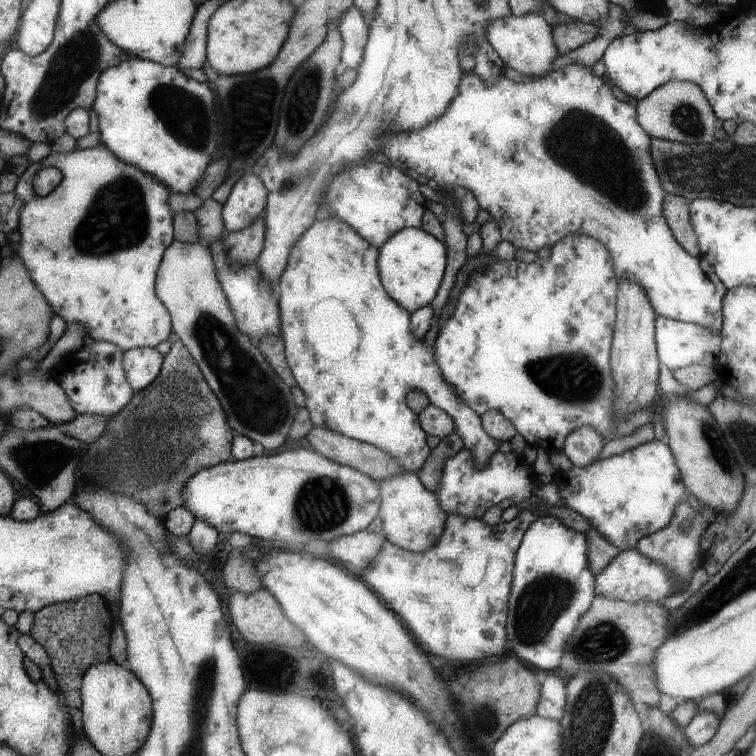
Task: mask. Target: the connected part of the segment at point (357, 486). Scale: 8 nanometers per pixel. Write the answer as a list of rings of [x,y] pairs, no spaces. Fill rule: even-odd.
[[[298,448],[278,454],[260,454],[244,460],[228,460],[202,468],[188,478],[182,488],[184,508],[220,533],[248,534],[259,545],[295,547],[316,540],[334,538],[365,529],[380,510],[380,486],[377,480],[346,465],[338,464],[319,452]]]

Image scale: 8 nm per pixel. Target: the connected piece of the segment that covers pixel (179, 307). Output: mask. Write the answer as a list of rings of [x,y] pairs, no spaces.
[[[172,242],[164,251],[156,276],[155,291],[171,312],[171,322],[180,341],[191,351],[203,376],[223,404],[228,424],[236,434],[250,438],[268,452],[278,450],[297,413],[289,386],[252,340],[240,332],[228,298],[214,274],[214,260],[201,243]]]

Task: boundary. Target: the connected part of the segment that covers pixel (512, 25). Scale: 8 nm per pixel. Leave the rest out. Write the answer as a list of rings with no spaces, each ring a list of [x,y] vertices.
[[[541,13],[526,16],[506,16],[490,20],[487,28],[488,42],[508,64],[510,69],[518,70],[534,79],[544,78],[552,72],[552,64],[559,58],[559,49],[555,44],[554,28],[548,24]]]

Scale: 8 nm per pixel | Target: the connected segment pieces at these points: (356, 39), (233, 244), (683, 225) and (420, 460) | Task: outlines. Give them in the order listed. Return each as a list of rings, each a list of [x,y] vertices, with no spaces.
[[[352,5],[344,10],[338,28],[343,40],[341,62],[346,68],[356,70],[363,62],[370,25],[364,20],[364,12]]]
[[[264,214],[244,230],[227,232],[222,242],[224,242],[224,250],[228,252],[230,262],[246,266],[256,261],[260,252],[263,251],[264,234],[266,234]]]
[[[666,194],[663,202],[663,213],[675,238],[692,256],[700,256],[698,236],[690,222],[689,204],[684,198]]]
[[[334,218],[317,220],[312,224],[312,226],[300,236],[300,240],[296,242],[295,246],[292,247],[287,267],[284,269],[283,274],[280,275],[278,294],[280,303],[280,328],[282,328],[281,337],[284,336],[283,339],[284,342],[286,342],[285,355],[297,385],[306,395],[305,407],[310,414],[314,427],[324,427],[332,430],[332,432],[338,432],[338,434],[343,434],[348,438],[358,440],[358,442],[376,446],[376,448],[380,448],[382,452],[392,454],[404,470],[408,470],[409,473],[417,473],[423,464],[427,462],[427,459],[430,458],[431,449],[426,443],[427,433],[424,432],[420,424],[419,415],[412,412],[411,408],[408,408],[407,397],[408,392],[412,390],[422,390],[422,392],[427,393],[433,405],[444,409],[444,412],[450,414],[455,420],[455,432],[458,433],[458,436],[463,440],[463,447],[468,448],[468,450],[474,454],[474,464],[476,464],[478,468],[486,466],[488,460],[490,460],[490,456],[494,456],[494,454],[499,451],[499,443],[484,430],[481,416],[478,416],[478,414],[462,400],[462,397],[458,396],[456,390],[454,390],[454,388],[446,382],[444,376],[442,376],[442,370],[440,370],[438,362],[436,362],[434,347],[426,346],[424,339],[420,340],[420,338],[414,336],[411,327],[411,312],[396,304],[396,301],[392,300],[391,296],[388,296],[387,289],[384,288],[383,281],[380,278],[379,249],[363,236],[360,236],[360,233],[356,232],[351,225]]]

